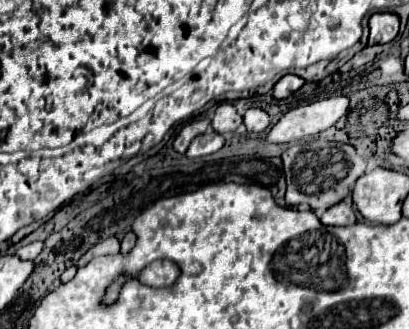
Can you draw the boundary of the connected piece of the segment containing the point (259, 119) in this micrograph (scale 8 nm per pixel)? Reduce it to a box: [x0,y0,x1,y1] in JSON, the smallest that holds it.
[244,107,270,133]

